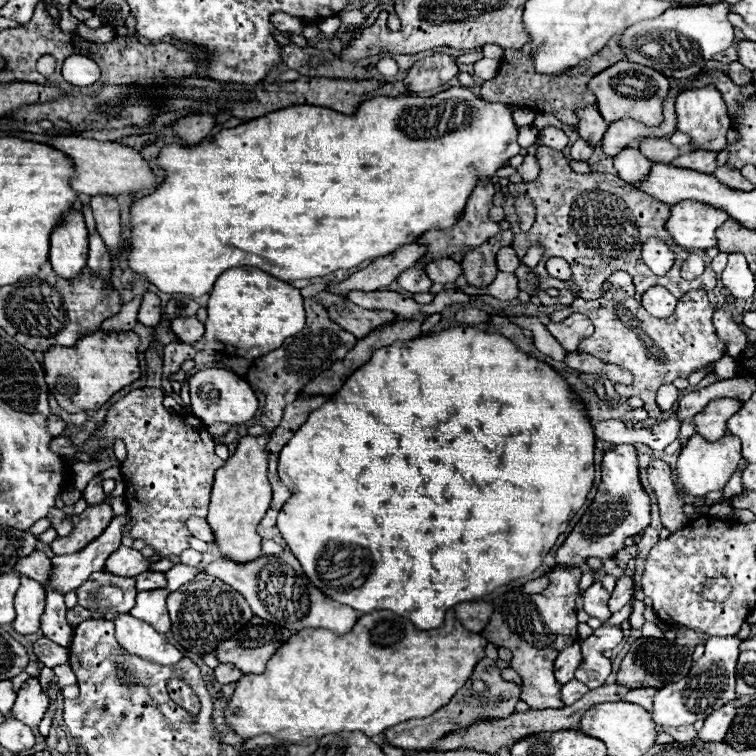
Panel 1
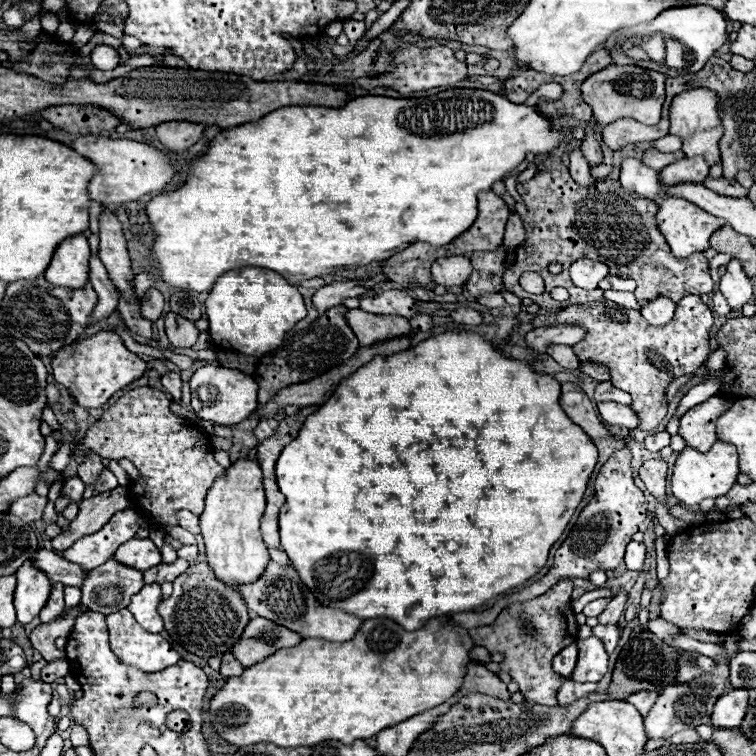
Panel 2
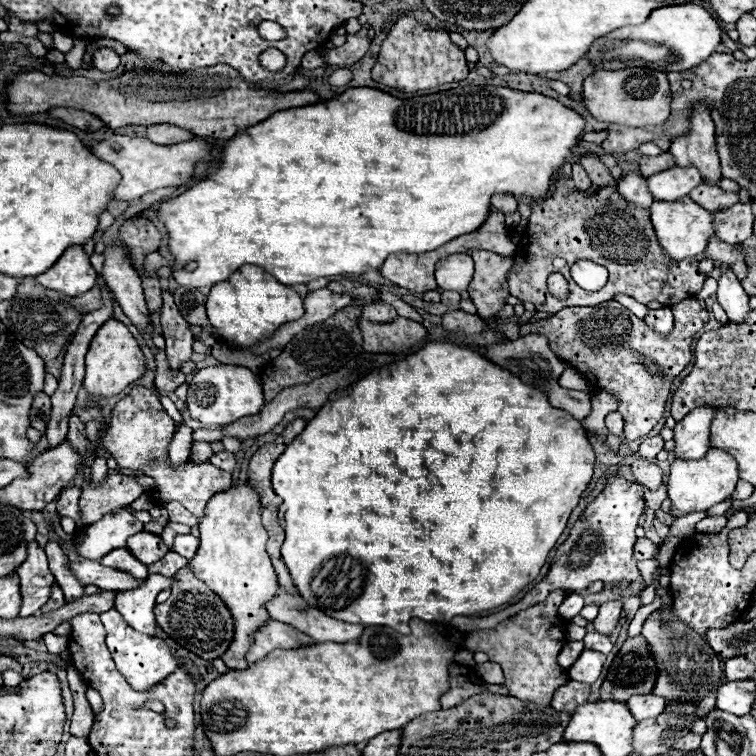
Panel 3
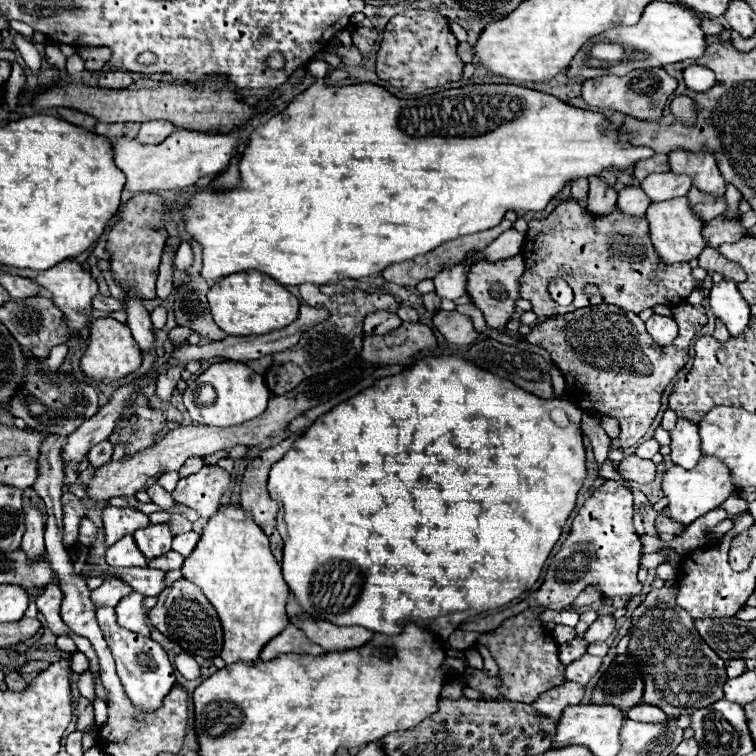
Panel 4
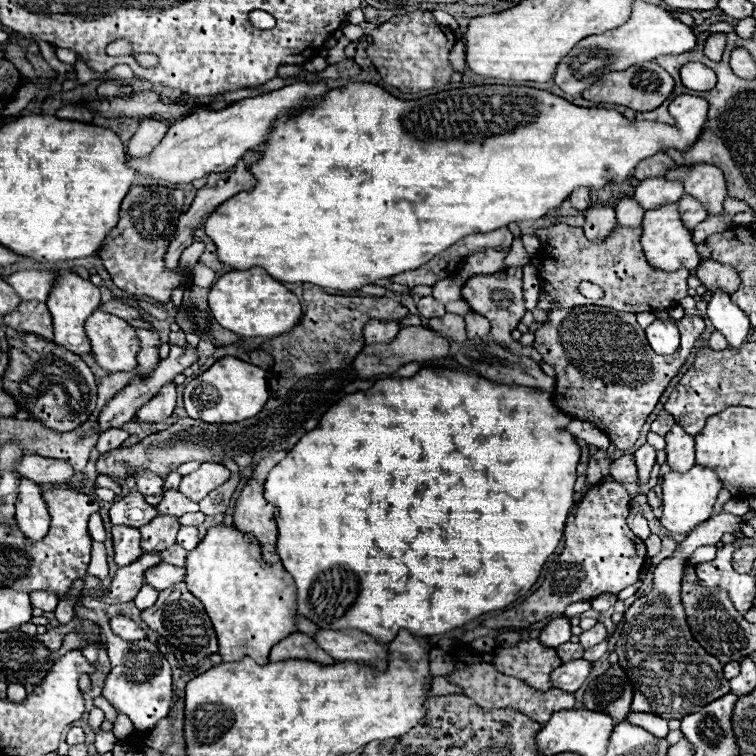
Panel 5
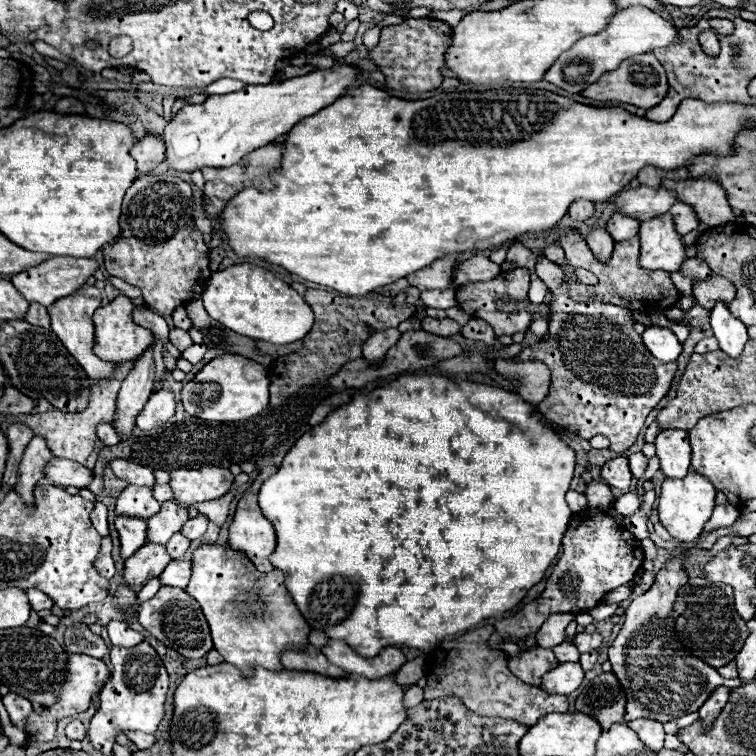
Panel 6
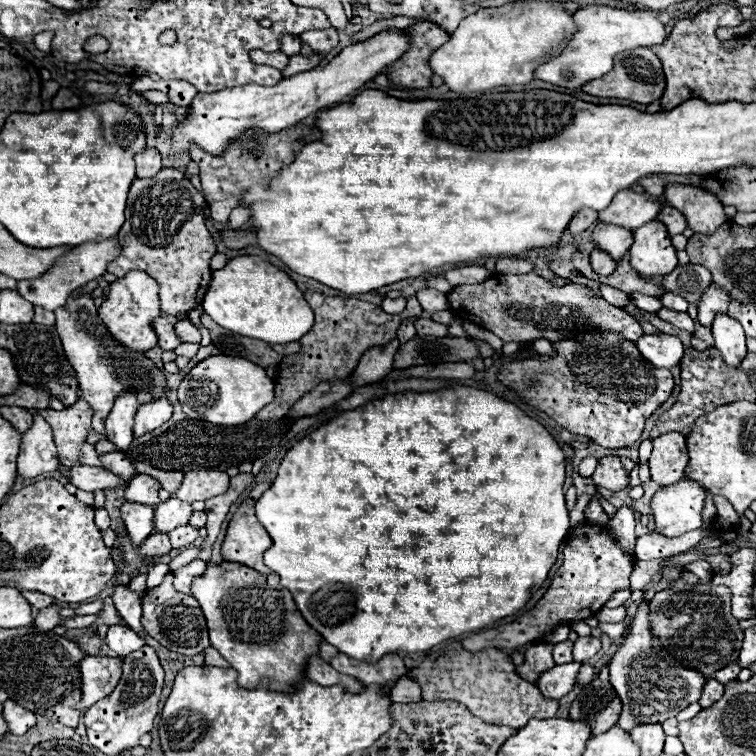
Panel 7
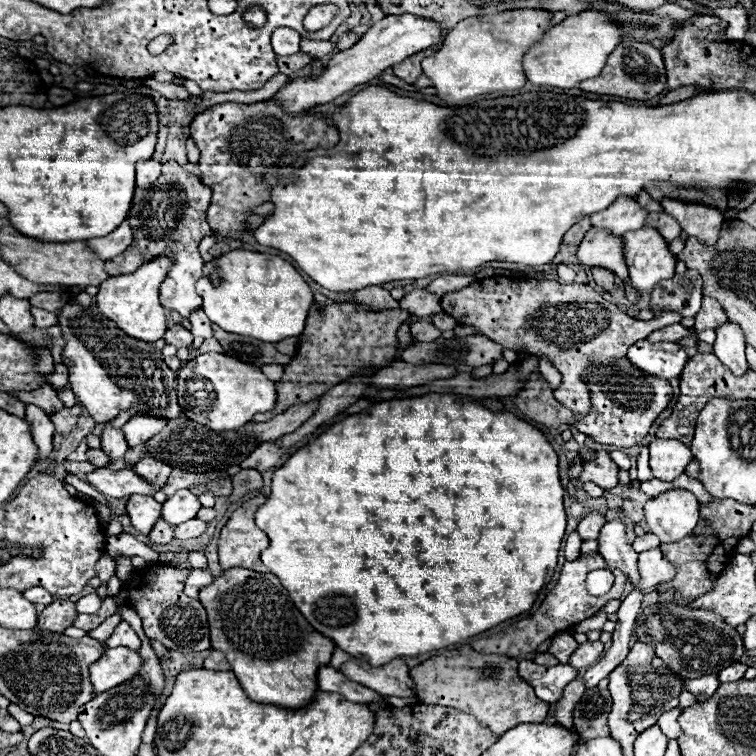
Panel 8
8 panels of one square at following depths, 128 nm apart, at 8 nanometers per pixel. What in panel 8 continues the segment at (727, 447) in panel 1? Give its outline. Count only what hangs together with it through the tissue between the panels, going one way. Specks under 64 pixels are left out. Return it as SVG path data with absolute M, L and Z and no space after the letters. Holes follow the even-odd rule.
M672 488L668 492L662 492L660 496L648 500L644 506L648 530L654 532L660 538L660 542L678 542L686 538L698 524L698 512L700 506L696 496L690 490L682 490L682 488Z

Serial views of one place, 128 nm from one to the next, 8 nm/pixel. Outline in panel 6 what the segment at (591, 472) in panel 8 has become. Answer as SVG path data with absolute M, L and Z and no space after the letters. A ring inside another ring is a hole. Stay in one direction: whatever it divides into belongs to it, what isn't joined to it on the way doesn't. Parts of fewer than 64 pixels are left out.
M620 456L620 458L612 458L608 460L604 466L602 466L602 480L608 484L608 486L614 486L614 488L626 488L626 492L630 490L630 480L632 480L632 474L630 474L630 468L628 468L628 458Z

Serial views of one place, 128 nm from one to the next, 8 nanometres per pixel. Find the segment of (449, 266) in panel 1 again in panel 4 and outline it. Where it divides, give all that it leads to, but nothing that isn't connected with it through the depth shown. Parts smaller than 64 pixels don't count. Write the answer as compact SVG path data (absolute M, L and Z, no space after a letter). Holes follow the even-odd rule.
M466 258L464 262L436 274L434 276L436 294L440 298L448 298L448 300L456 300L462 294L466 294L466 282L468 282L470 266L472 266L472 262L470 262L470 258Z

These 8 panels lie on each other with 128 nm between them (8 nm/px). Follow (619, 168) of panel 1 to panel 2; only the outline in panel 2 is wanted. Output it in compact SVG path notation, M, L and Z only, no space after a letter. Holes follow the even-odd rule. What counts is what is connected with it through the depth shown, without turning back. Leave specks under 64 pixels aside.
M624 158L622 160L620 184L626 190L636 192L644 198L652 198L652 200L662 198L658 172L654 172L652 168L646 168L646 164L642 164L642 160L636 160L636 158Z

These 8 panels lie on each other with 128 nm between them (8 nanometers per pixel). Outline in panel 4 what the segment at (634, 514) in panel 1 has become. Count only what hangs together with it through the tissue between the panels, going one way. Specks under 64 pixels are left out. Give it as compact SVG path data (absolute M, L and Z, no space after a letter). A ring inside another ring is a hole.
M606 480L600 488L594 490L594 494L580 508L578 516L572 522L570 536L562 544L560 552L556 552L556 556L552 558L546 570L546 578L542 586L536 592L532 592L528 598L524 598L520 604L504 612L486 616L482 620L460 624L460 630L490 632L498 628L506 618L512 618L532 606L544 606L550 610L568 608L586 586L594 586L594 584L598 584L602 588L602 594L608 598L622 596L622 594L628 596L640 594L642 584L638 582L636 574L640 568L642 544L640 544L640 536L632 526L632 516L634 516L634 498L630 488L626 488L622 482Z

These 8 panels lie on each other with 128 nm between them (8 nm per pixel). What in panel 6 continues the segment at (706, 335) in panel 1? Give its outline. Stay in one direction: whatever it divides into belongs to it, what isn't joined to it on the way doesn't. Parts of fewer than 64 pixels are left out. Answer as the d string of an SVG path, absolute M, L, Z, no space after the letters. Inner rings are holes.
M538 258L536 260L536 274L538 278L548 286L550 290L550 320L548 320L548 334L524 348L518 354L518 360L530 360L536 358L544 362L552 372L552 384L548 396L538 404L538 410L552 420L554 424L562 428L574 426L578 430L580 438L590 440L596 434L604 434L610 440L610 450L624 452L634 442L638 432L644 426L646 416L656 408L656 404L666 396L670 390L670 382L676 374L678 364L676 362L660 362L656 360L648 348L642 342L642 336L634 330L634 318L632 312L626 308L616 308L614 304L602 304L602 302L574 302L568 298L566 286L562 286L564 272L558 264Z

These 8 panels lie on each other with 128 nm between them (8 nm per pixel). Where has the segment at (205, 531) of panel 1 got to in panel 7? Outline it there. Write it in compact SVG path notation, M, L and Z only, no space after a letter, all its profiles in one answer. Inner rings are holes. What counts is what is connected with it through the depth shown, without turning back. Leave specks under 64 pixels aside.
M124 452L102 454L100 460L102 460L102 466L104 466L106 470L110 470L110 472L114 472L114 474L126 478L126 480L130 480L130 478L134 478L134 476L138 474L136 468L134 468L134 464L124 456Z

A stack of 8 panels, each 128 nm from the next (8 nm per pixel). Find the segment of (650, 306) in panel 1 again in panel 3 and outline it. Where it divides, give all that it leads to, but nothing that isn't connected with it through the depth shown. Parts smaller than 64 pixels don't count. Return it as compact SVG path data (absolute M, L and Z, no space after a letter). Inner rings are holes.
M662 306L662 308L658 308L658 310L650 310L650 312L646 314L644 322L646 322L650 328L654 328L656 332L660 332L660 334L666 334L666 332L670 332L670 330L674 328L672 310L666 308L666 306Z

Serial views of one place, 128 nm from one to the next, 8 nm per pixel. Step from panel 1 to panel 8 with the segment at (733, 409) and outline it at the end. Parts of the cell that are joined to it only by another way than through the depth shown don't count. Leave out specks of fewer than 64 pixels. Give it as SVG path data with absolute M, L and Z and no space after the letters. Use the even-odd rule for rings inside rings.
M654 438L650 442L650 468L654 478L672 482L684 474L686 466L692 462L690 448L678 440Z

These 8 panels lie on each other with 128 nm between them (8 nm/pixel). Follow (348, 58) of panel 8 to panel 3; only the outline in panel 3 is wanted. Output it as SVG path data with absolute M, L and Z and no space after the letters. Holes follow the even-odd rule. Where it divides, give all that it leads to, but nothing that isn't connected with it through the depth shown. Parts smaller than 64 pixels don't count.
M112 136L108 140L88 144L90 150L104 162L112 164L120 174L122 180L112 192L114 200L136 200L148 192L154 192L158 188L168 188L168 186L182 186L188 182L194 174L194 166L198 160L212 160L214 154L206 150L206 142L202 138L194 138L182 144L172 144L172 146L160 146L154 144L146 138L130 138L130 136Z

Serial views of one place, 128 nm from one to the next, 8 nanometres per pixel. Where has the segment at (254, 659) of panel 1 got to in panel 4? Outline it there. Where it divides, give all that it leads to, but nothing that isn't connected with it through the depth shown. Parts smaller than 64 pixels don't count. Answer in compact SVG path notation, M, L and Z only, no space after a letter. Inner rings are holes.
M288 624L278 636L274 636L260 652L260 660L272 660L278 654L312 654L312 656L320 656L326 650L318 648L318 644L314 644L312 640L306 640L306 634L300 628L294 628L294 624Z

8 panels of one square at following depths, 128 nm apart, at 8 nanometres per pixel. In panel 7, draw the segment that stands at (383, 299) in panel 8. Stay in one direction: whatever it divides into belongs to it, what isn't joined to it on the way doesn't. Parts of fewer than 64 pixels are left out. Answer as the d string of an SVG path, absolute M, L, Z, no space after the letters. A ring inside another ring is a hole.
M384 296L384 300L382 300L382 310L388 314L400 314L404 310L404 306L406 306L406 298L402 298L402 296L396 300Z

